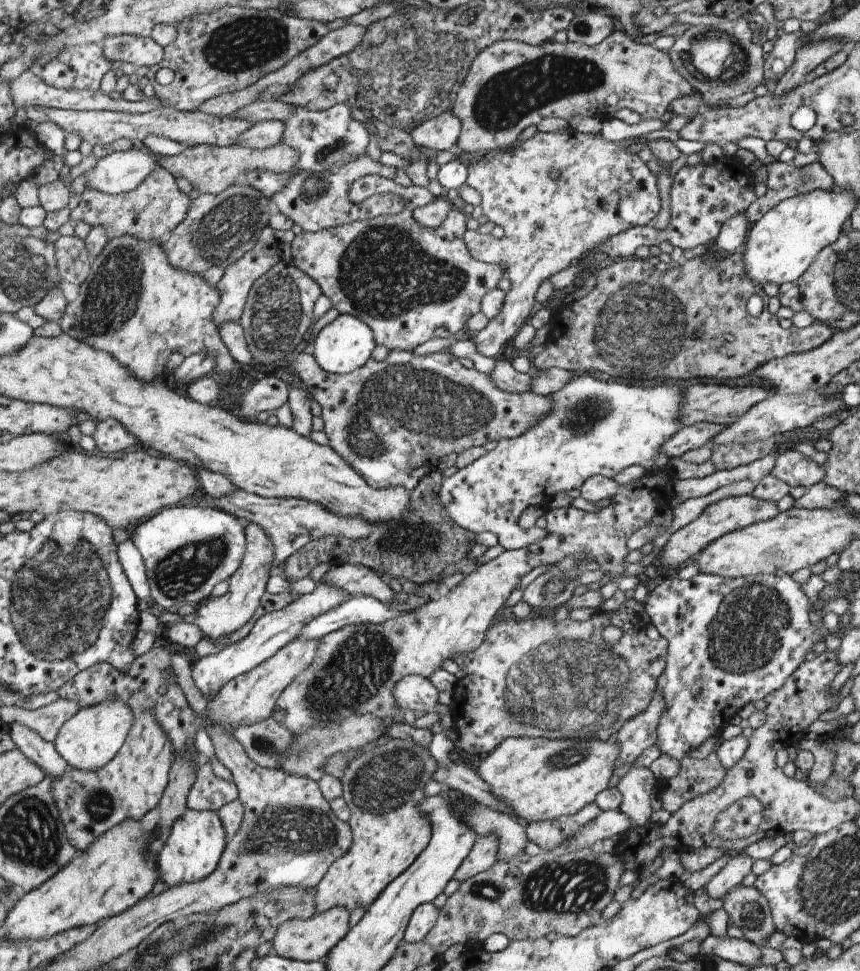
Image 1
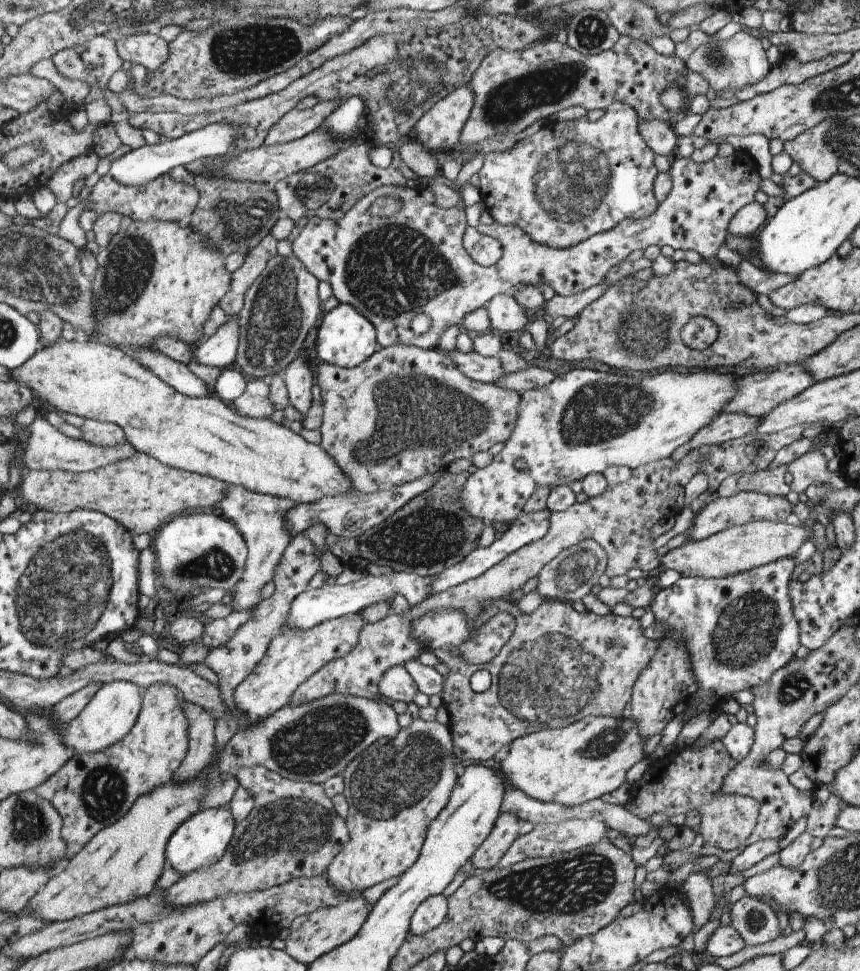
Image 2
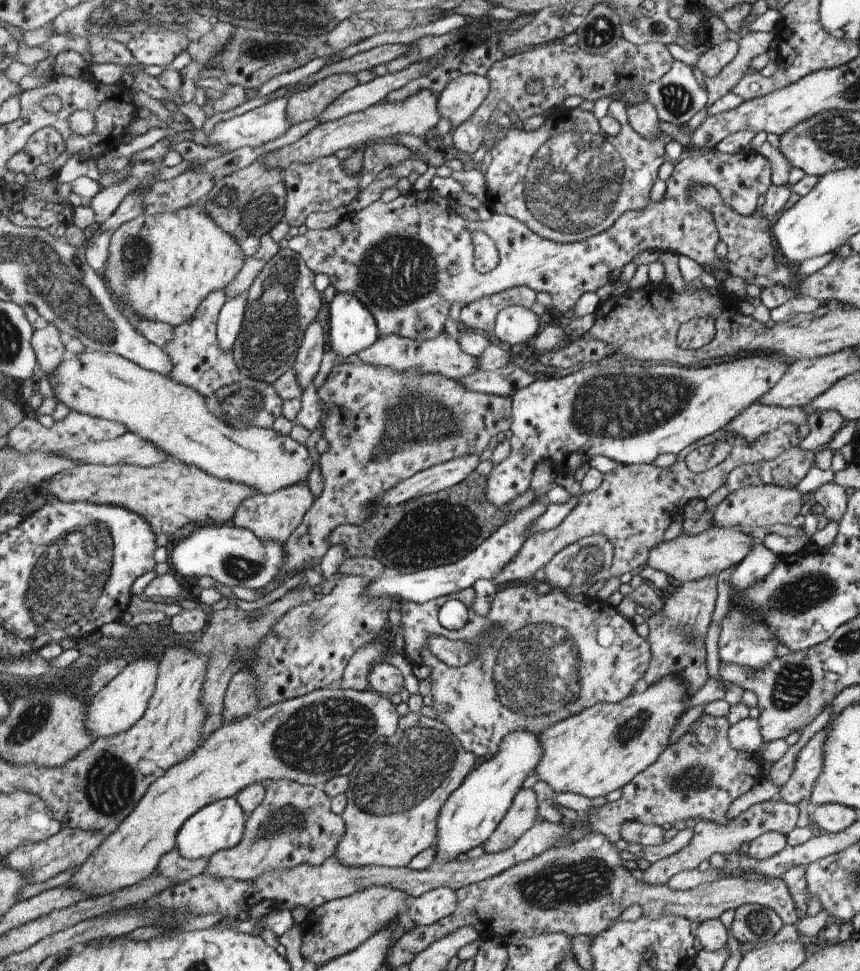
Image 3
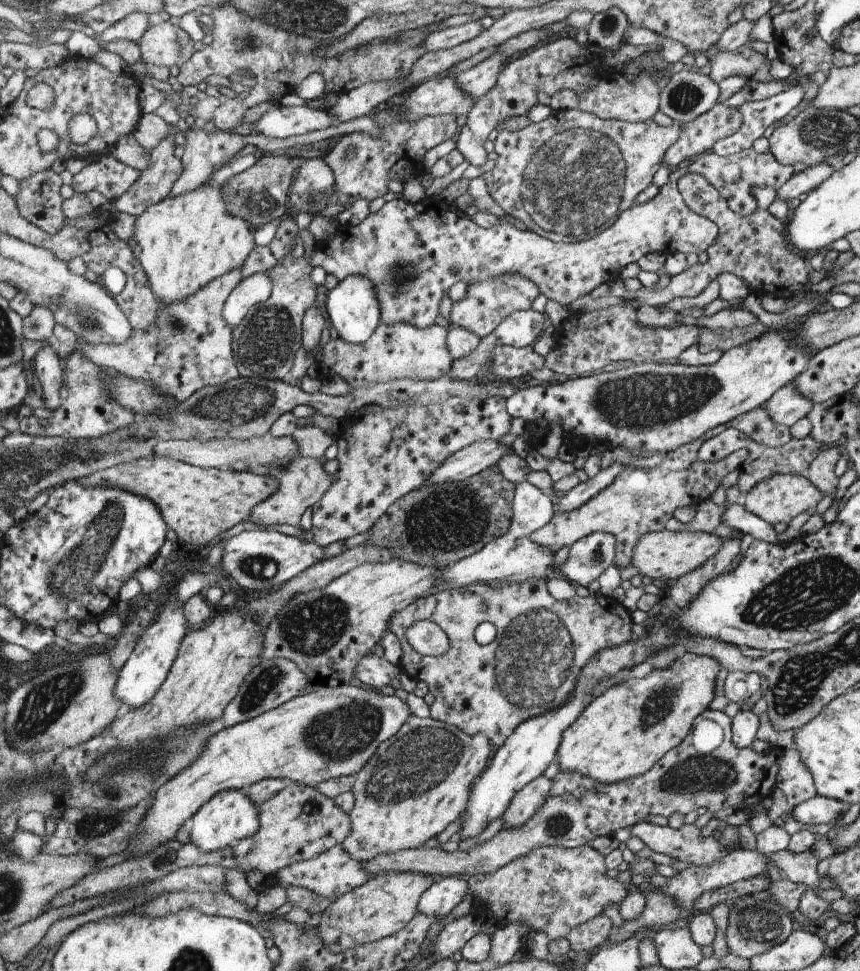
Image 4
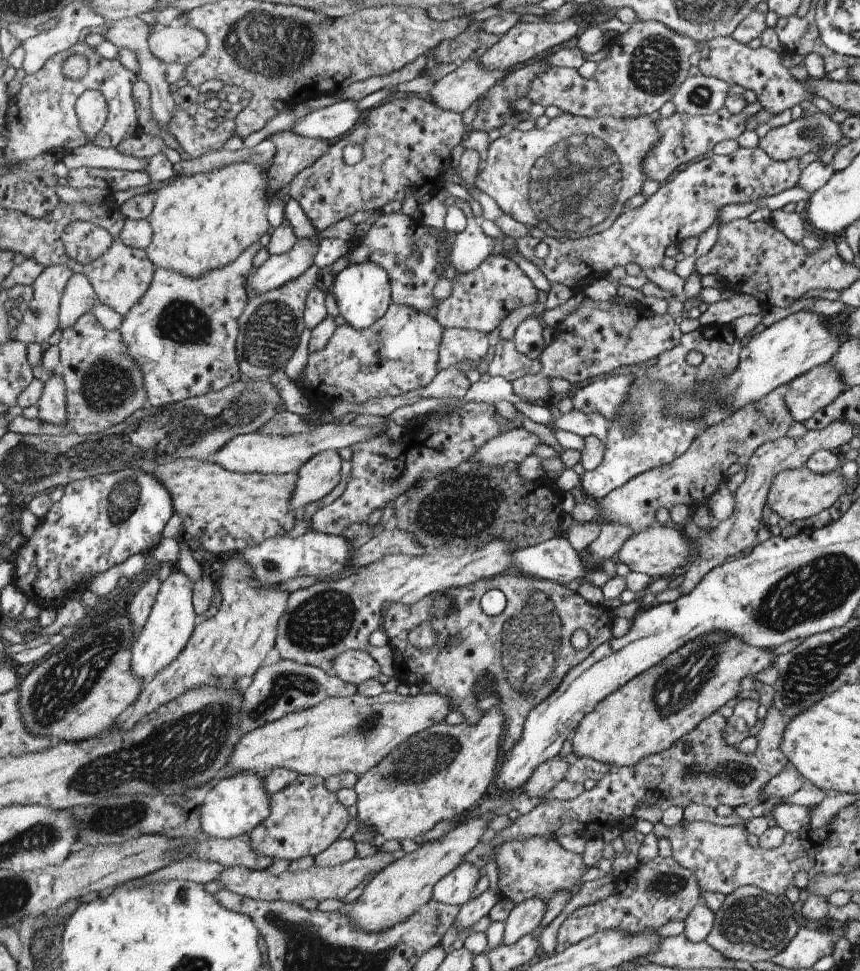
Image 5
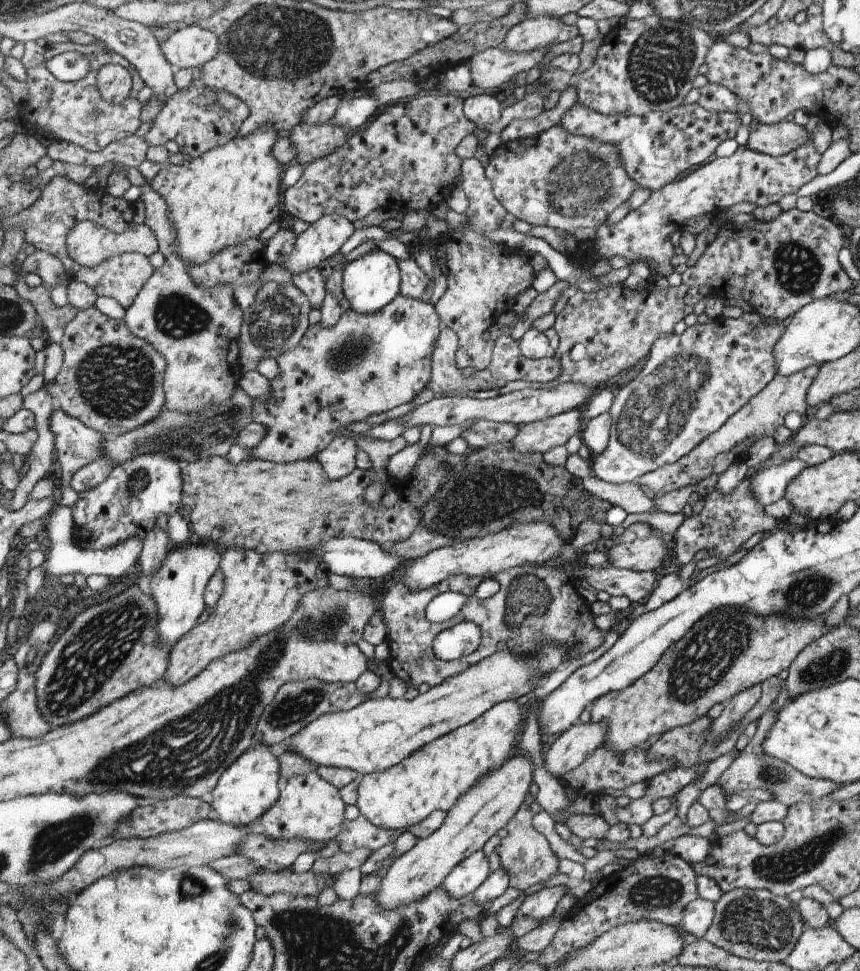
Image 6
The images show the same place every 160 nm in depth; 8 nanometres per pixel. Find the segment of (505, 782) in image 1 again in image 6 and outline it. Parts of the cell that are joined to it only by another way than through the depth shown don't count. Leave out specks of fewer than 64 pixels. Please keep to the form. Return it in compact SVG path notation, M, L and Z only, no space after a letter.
M719 608L699 618L691 629L683 634L683 638L671 644L657 663L633 684L629 684L619 692L609 692L595 700L589 710L589 722L599 722L599 720L607 722L602 743L605 750L627 752L627 750L639 748L641 744L648 744L673 728L689 725L696 719L705 717L714 704L724 704L735 694L743 692L745 688L751 688L779 674L789 667L791 660L795 659L803 646L827 634L829 630L831 627L825 626L823 616L813 620L787 620L779 614L757 618L753 612L745 612L741 608Z

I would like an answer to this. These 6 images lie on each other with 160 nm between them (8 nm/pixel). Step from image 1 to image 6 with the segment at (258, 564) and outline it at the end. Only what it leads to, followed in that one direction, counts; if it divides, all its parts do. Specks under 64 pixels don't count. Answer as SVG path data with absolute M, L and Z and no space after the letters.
M395 296L386 308L373 316L361 316L349 309L341 320L325 328L321 321L311 326L299 347L279 358L279 376L270 381L271 397L255 399L254 422L267 426L267 436L261 446L251 449L255 459L288 464L299 460L319 460L331 482L343 480L357 469L357 440L353 436L335 436L349 422L361 423L373 414L381 414L401 404L409 403L430 382L434 344L441 334L441 318L434 306L423 300Z

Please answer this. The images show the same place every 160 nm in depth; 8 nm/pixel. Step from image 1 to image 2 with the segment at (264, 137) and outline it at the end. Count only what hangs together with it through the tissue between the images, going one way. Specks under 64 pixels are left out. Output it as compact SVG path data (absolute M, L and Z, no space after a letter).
M321 101L313 108L290 110L271 130L267 145L288 143L319 129L340 107L339 101Z

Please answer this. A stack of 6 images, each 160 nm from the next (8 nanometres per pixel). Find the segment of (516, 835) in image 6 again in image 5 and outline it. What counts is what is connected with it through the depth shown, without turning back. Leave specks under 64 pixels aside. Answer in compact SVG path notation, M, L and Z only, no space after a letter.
M533 836L527 840L507 842L495 848L498 890L501 897L517 905L529 898L539 898L547 904L553 893L564 890L570 894L569 900L583 885L581 876L587 870L580 854L563 850L556 840Z

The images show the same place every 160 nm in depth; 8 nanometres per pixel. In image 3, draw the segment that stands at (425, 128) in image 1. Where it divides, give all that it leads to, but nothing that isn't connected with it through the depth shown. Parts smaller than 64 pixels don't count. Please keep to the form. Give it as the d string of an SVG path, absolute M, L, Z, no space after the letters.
M469 73L451 79L437 97L437 112L449 120L453 129L473 114L489 89L486 75Z

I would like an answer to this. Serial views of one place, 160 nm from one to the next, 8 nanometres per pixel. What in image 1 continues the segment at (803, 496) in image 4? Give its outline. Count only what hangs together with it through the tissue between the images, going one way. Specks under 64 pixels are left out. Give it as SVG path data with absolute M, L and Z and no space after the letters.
M751 494L723 498L706 506L695 520L674 532L656 558L661 566L665 565L671 568L681 567L685 560L689 560L689 558L697 554L703 547L706 547L707 544L714 541L718 536L742 529L754 522L773 518L777 513L779 512L777 511L776 503L765 499L756 499Z

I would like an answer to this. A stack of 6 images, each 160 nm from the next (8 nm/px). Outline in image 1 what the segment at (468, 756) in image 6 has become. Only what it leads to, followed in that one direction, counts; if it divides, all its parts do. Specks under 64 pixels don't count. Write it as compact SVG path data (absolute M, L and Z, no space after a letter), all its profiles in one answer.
M391 739L386 745L367 749L354 758L341 778L344 784L344 797L352 810L351 825L354 839L349 851L335 861L325 878L316 887L316 909L319 913L337 907L345 907L350 911L363 907L368 909L382 895L394 879L397 879L410 867L410 864L425 850L430 840L433 826L430 817L418 807L418 802L426 797L423 786L432 780L436 769L436 761L423 745L410 740Z

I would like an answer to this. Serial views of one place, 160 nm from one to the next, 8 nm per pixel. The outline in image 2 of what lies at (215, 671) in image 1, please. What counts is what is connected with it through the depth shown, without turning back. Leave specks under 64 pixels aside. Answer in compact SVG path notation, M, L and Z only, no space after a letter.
M391 571L388 575L382 577L368 574L366 577L346 585L327 585L322 589L307 588L295 599L290 615L283 627L297 627L299 630L309 630L323 621L361 613L367 607L377 603L391 602L397 594L406 599L407 608L413 608L430 595L433 579L432 576L422 577L413 573Z

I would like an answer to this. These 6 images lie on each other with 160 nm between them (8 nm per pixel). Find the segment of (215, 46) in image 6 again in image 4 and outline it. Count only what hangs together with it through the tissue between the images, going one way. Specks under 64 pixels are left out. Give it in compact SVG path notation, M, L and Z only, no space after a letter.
M155 20L138 43L143 62L159 67L179 67L197 51L193 38L171 22Z

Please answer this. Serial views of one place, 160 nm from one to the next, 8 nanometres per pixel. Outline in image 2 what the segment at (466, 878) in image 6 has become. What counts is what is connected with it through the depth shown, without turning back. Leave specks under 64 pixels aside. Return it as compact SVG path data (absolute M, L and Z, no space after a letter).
M443 894L433 895L418 904L410 920L410 934L421 936L438 925L447 914L448 904Z

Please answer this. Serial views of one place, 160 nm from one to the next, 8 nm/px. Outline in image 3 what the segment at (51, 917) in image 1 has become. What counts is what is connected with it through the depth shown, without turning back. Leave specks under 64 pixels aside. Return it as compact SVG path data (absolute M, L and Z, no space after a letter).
M329 686L302 697L259 708L243 719L223 724L206 738L189 759L175 765L150 786L135 810L79 867L69 883L83 889L91 898L121 891L149 879L158 870L161 858L178 846L179 831L187 820L208 804L235 797L252 784L289 779L302 785L323 788L324 784L336 776L350 775L381 737L390 737L397 730L400 716L395 707L388 696L375 689L360 691Z

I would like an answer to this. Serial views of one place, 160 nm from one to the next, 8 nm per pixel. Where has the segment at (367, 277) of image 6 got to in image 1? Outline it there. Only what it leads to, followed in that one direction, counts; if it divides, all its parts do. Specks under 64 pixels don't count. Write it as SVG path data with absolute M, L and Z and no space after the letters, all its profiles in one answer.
M340 314L334 321L325 325L314 338L311 352L321 368L337 375L346 375L367 364L375 350L376 336L374 329L352 314Z

